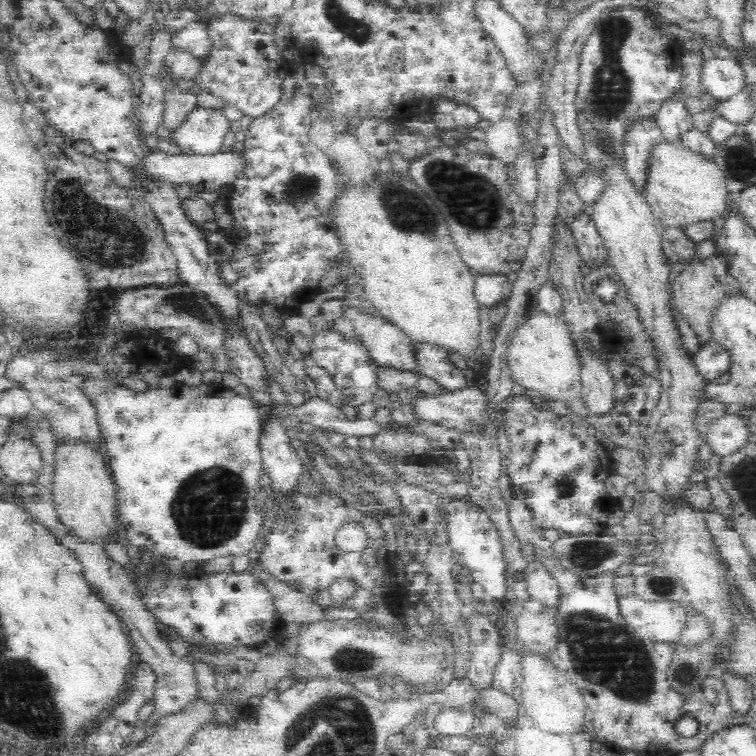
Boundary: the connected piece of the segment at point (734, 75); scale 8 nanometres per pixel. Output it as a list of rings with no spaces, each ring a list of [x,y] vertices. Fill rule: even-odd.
[[[710,49],[700,71],[700,87],[719,102],[726,102],[744,88],[747,80],[745,71],[736,57]]]

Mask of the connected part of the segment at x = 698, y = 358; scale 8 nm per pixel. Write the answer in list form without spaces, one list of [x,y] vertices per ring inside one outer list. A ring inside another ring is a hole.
[[[712,340],[701,345],[692,345],[691,360],[697,376],[708,383],[709,387],[715,379],[729,372],[728,353]]]

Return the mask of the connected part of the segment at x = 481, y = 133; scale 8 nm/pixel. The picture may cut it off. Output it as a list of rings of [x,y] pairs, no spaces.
[[[512,119],[482,122],[472,137],[477,145],[513,170],[523,144]]]

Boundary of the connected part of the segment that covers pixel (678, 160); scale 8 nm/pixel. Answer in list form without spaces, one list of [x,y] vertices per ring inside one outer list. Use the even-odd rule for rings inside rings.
[[[665,136],[658,138],[648,153],[649,156],[645,160],[644,184],[641,190],[656,218],[664,225],[679,228],[690,222],[698,222],[698,220],[715,221],[721,209],[724,208],[725,201],[732,196],[726,190],[724,174],[717,166],[714,157],[706,156],[702,152],[694,152],[684,146],[680,140],[668,140]]]

